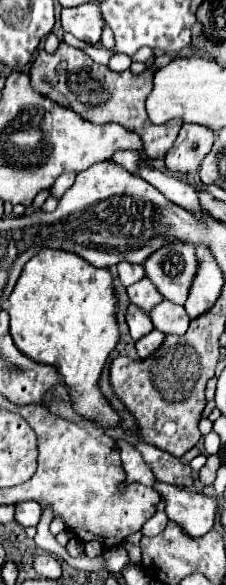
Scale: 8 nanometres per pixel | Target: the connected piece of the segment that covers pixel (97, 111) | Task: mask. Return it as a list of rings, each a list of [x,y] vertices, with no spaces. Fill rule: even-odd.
[[[61,43],[55,55],[37,51],[37,57],[31,65],[31,85],[35,91],[43,91],[53,101],[61,101],[67,109],[83,115],[91,123],[119,123],[139,135],[143,149],[149,159],[163,157],[173,145],[183,121],[171,119],[165,125],[153,125],[145,111],[145,97],[153,89],[153,69],[145,69],[135,75],[133,71],[115,73],[105,65],[97,65],[81,49],[75,49],[67,43]]]

